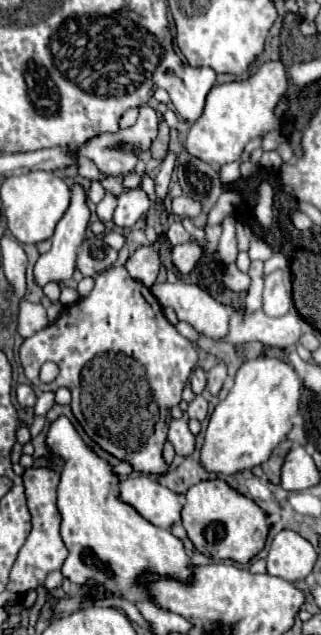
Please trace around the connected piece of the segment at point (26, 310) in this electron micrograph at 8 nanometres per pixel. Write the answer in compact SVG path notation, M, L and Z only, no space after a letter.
M22 301L20 315L18 315L18 333L22 337L30 337L32 333L44 329L44 325L48 325L46 309L40 303Z

